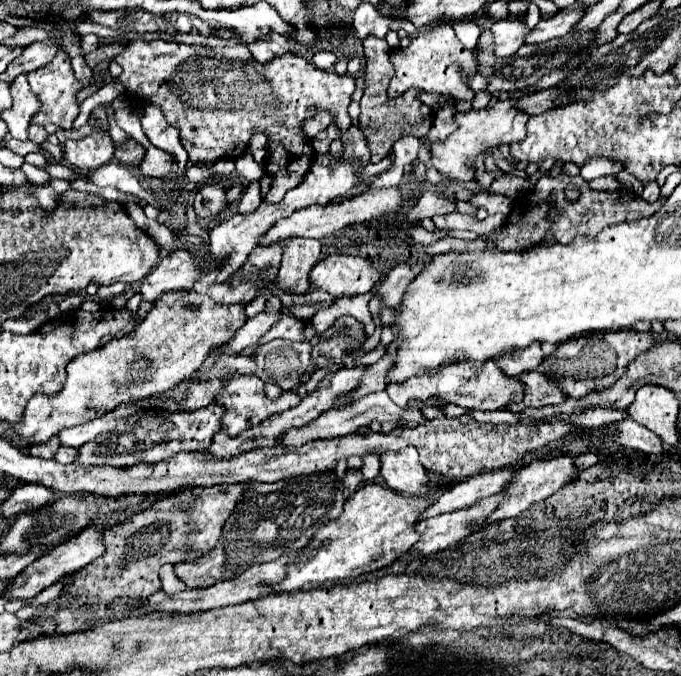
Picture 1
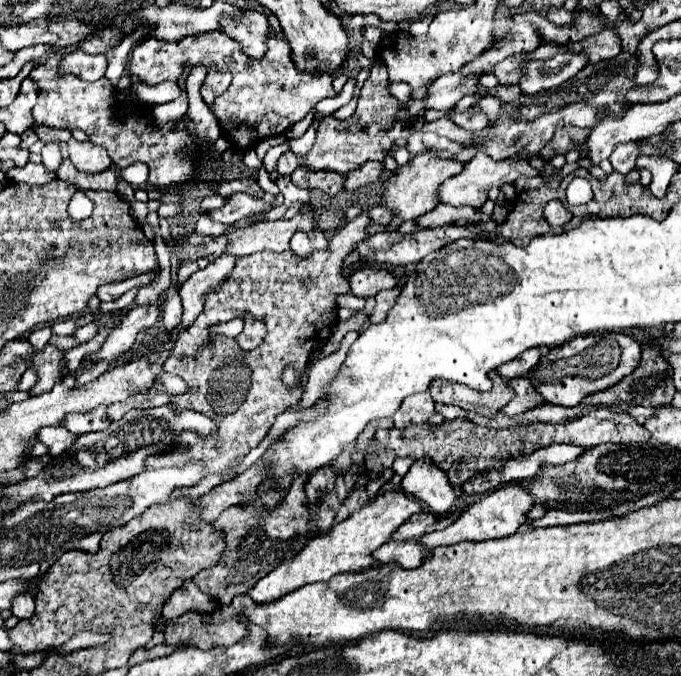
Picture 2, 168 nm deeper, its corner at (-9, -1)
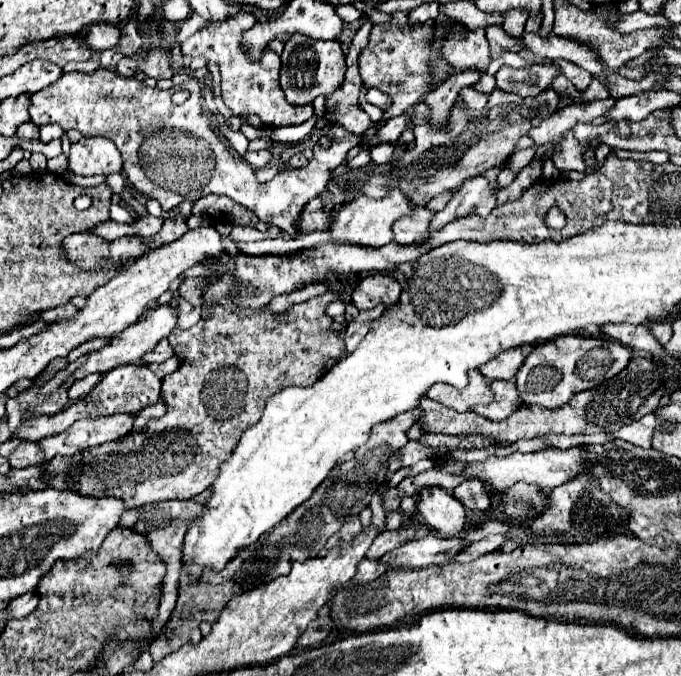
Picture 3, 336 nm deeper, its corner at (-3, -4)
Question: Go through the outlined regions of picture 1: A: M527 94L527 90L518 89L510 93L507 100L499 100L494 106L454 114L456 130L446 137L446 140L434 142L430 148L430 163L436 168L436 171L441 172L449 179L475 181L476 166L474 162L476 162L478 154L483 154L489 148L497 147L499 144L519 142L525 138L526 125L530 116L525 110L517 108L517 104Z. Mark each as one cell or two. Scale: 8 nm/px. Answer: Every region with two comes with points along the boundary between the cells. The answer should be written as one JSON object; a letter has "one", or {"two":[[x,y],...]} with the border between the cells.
{"A":"one"}

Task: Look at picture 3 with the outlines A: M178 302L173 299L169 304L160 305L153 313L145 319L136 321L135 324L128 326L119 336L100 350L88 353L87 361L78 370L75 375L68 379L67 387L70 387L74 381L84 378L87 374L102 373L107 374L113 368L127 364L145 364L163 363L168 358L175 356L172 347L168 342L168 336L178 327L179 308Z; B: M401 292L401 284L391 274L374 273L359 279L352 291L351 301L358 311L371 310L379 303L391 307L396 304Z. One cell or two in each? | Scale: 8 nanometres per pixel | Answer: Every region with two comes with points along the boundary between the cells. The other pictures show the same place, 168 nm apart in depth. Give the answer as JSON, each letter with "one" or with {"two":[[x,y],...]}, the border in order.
{"A":{"two":[[167,338],[164,337],[149,351],[141,359],[142,363]]},"B":"one"}

